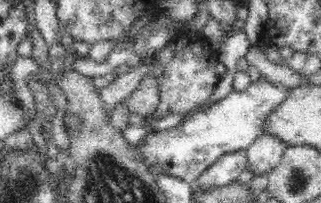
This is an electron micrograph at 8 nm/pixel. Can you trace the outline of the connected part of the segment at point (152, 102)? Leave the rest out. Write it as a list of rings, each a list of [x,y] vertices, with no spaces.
[[[152,73],[146,75],[138,84],[138,87],[125,99],[126,106],[132,113],[138,113],[145,119],[152,117],[159,102],[158,78]]]

